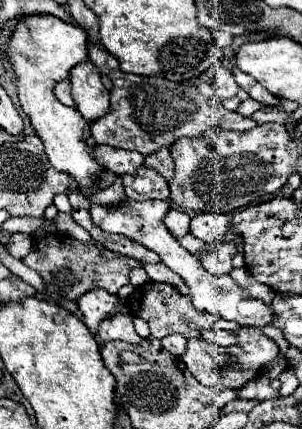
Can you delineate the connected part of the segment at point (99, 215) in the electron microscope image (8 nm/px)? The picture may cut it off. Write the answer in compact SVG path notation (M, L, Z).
M128 198L128 200L124 200L124 204L118 204L116 208L104 208L100 204L92 204L90 216L92 216L94 224L98 224L104 232L122 234L122 236L154 250L172 272L176 272L180 278L186 280L186 284L190 288L192 304L198 310L212 312L226 320L234 320L240 326L254 326L254 328L270 326L272 324L272 308L268 304L264 304L262 300L256 300L256 298L248 298L244 288L238 286L230 276L220 276L220 278L212 276L208 270L204 270L204 266L200 264L200 260L194 254L190 254L188 250L184 250L178 244L178 240L164 226L164 216L168 210L170 210L168 200L138 202L138 200Z

